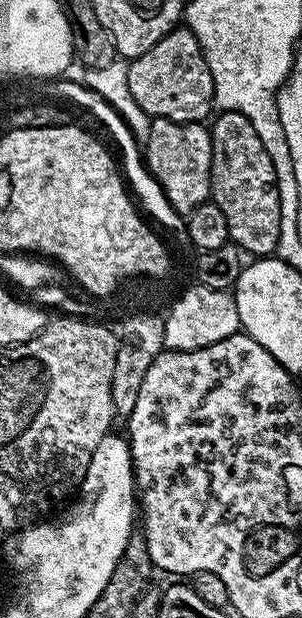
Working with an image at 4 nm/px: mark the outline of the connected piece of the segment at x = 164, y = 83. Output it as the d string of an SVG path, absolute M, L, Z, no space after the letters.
M178 25L169 31L147 53L132 60L128 64L127 85L135 105L153 119L170 119L176 123L200 123L204 124L210 118L209 111L214 110L213 105L213 82L211 81L211 69L207 69L207 61L203 57L203 49L188 27Z

